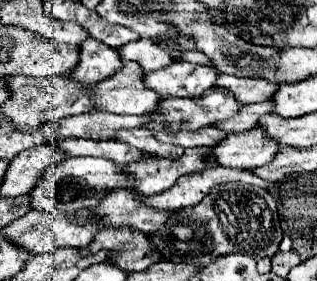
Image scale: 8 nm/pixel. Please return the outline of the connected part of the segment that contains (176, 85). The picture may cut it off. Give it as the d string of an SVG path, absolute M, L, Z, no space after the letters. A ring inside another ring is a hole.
M179 61L167 65L165 69L149 71L143 75L145 87L153 89L157 95L173 97L201 97L201 93L217 81L217 69Z

